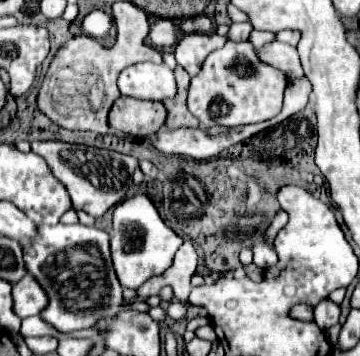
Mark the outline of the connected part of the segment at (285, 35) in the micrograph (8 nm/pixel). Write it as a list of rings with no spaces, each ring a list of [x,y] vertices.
[[[281,30],[275,34],[277,42],[285,42],[291,46],[297,46],[299,38],[301,38],[301,32],[297,32],[297,30]]]

